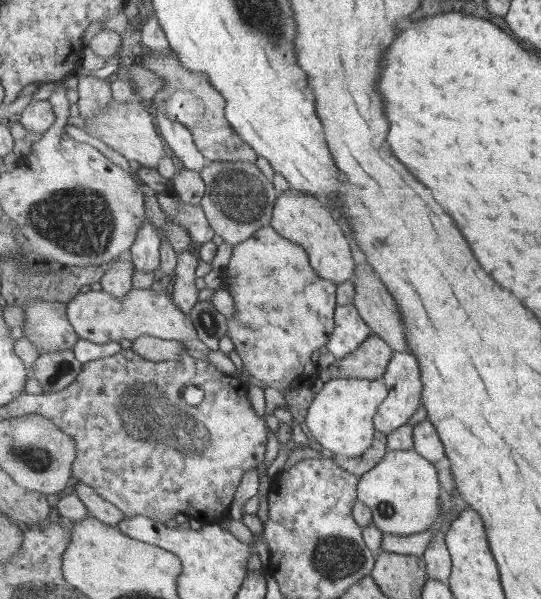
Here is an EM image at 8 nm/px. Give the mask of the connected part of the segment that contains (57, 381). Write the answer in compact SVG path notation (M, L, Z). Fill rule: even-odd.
M73 349L64 352L49 352L40 355L33 364L35 378L42 387L44 393L55 393L70 386L83 371L85 364L74 354Z

